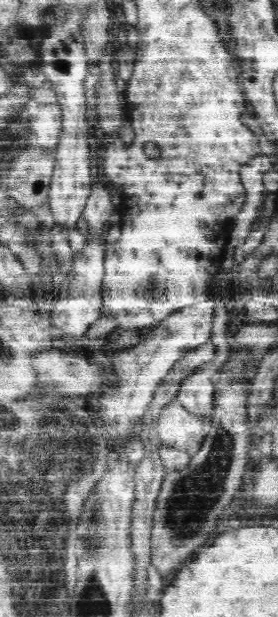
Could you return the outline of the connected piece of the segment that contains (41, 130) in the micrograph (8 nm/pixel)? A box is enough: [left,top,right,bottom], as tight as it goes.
[24,99,61,153]

